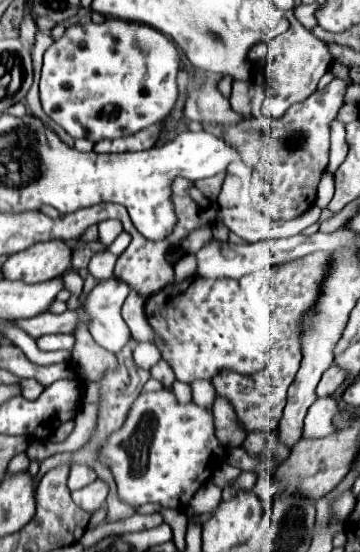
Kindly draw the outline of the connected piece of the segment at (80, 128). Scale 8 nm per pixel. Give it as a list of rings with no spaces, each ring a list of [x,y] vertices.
[[[105,19],[103,23],[75,23],[65,29],[65,35],[55,41],[43,57],[41,71],[41,103],[43,111],[59,123],[73,139],[117,139],[133,135],[157,121],[163,121],[177,101],[177,69],[179,49],[161,31],[123,19]]]

